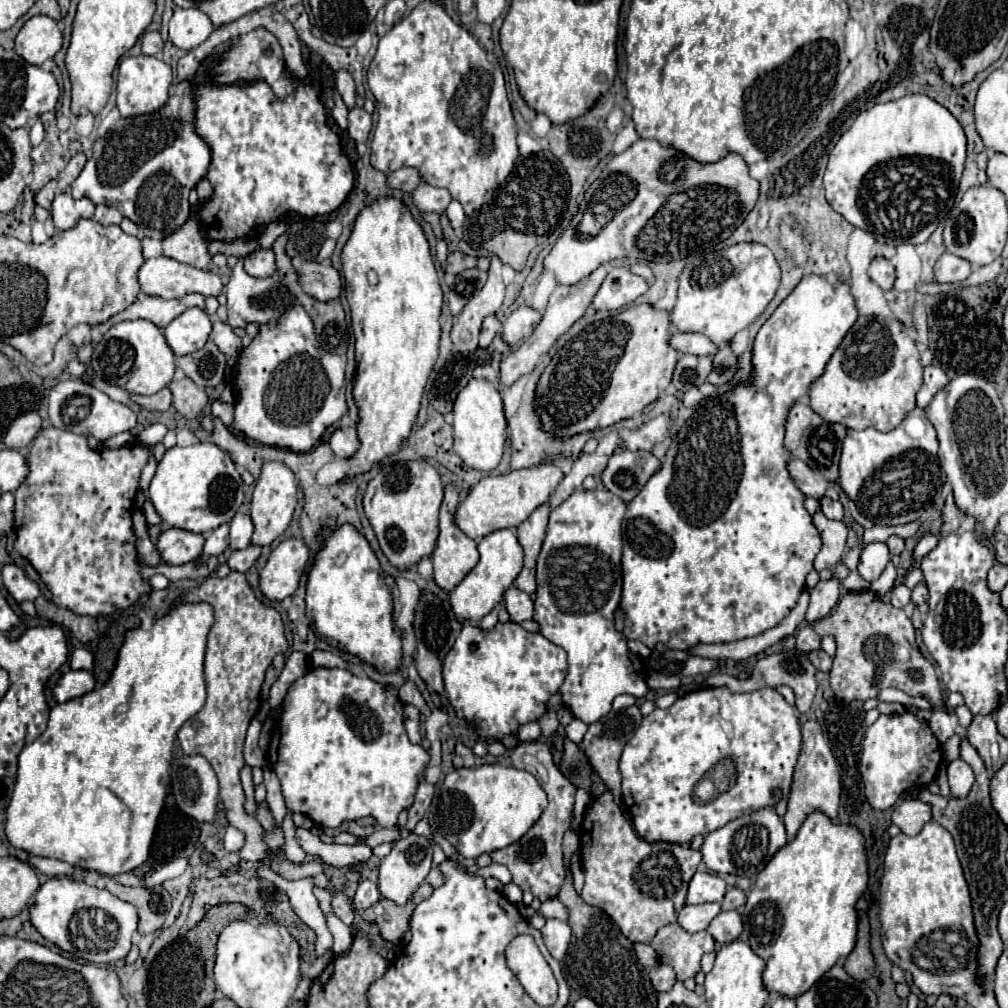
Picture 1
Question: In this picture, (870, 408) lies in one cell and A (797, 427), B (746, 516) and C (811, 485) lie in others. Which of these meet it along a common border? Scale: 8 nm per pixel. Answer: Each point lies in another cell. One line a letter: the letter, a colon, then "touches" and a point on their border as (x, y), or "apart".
A: touches (824, 419)
B: touches (831, 354)
C: apart

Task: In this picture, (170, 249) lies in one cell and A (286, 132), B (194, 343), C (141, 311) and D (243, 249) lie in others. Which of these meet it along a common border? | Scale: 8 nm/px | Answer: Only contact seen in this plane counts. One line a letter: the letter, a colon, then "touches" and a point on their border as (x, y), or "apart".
A: touches (201, 230)
B: apart
C: apart
D: touches (208, 249)

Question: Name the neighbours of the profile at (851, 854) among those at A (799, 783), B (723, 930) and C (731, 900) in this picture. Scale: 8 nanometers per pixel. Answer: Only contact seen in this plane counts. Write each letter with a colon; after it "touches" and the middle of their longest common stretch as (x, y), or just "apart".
A: touches (806, 817)
B: touches (741, 919)
C: touches (744, 903)

